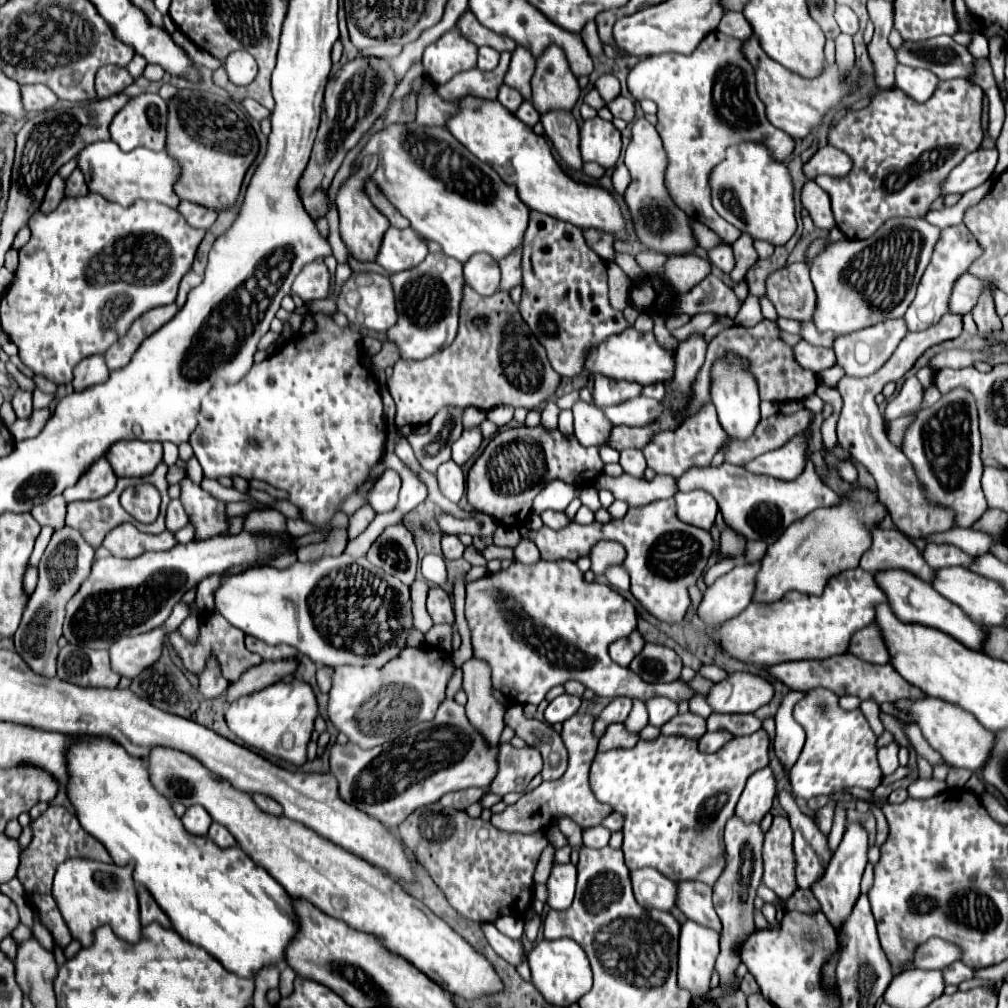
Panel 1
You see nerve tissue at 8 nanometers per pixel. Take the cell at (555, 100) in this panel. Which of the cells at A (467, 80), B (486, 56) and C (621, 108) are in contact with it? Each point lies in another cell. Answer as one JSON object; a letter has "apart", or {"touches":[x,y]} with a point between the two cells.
{"A":"apart","B":"apart","C":"apart"}

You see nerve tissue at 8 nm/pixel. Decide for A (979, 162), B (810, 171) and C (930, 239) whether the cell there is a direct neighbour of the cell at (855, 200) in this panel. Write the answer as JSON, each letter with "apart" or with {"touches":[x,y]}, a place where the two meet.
{"A":{"touches":[953,168]},"B":{"touches":[847,155]},"C":{"touches":[882,224]}}

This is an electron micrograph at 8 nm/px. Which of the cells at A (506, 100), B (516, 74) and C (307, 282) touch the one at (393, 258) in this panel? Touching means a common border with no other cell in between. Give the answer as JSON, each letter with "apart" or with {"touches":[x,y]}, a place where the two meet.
{"A":"apart","B":"apart","C":"apart"}

